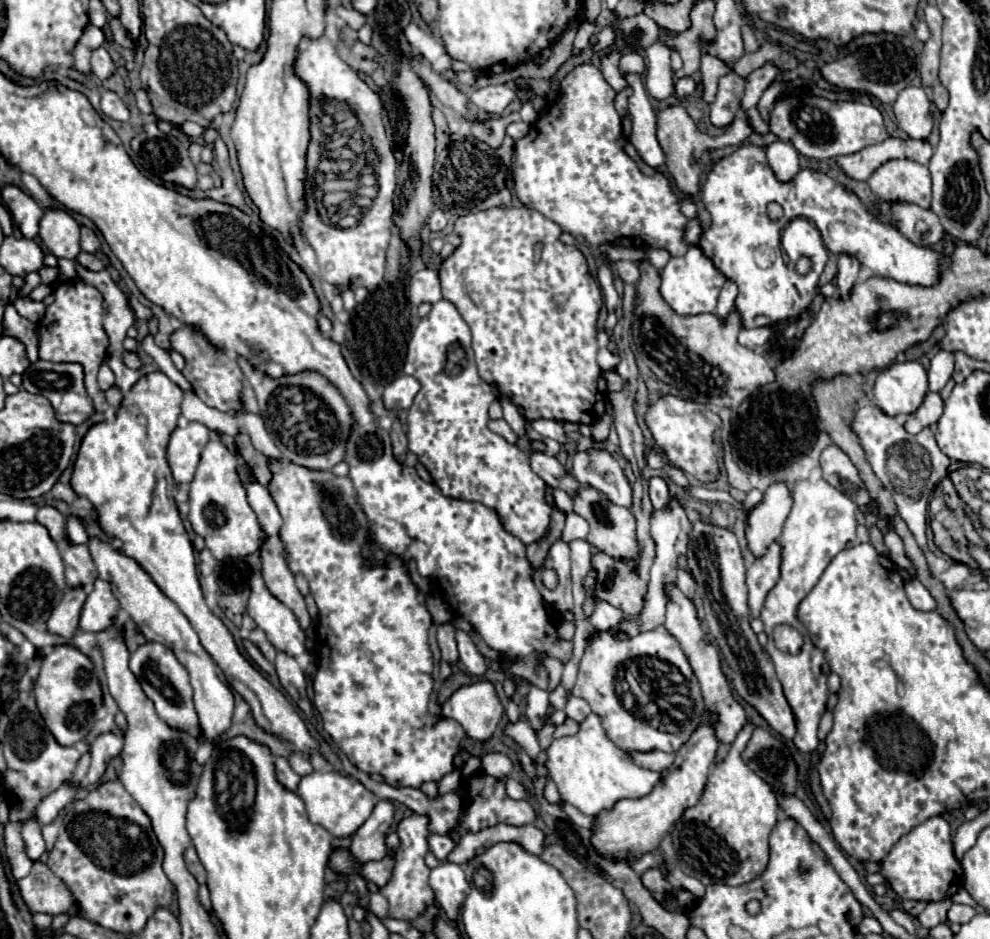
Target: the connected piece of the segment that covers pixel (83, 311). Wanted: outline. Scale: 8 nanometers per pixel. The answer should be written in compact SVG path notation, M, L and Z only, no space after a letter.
M76 278L54 288L54 302L46 308L44 318L38 322L40 358L48 362L80 362L84 366L86 380L90 380L90 398L98 412L104 410L106 400L104 392L98 388L96 374L100 364L106 360L106 350L110 344L102 326L102 314L104 314L102 294L94 286L88 286Z

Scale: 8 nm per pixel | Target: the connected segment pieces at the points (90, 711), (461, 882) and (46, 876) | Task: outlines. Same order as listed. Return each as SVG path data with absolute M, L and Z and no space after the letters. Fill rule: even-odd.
M72 644L54 646L44 656L34 692L36 692L38 710L48 730L56 736L60 744L72 746L84 740L84 736L94 726L94 712L102 704L102 688L94 670L94 662L86 654L82 654Z
M440 862L430 872L430 888L436 894L436 904L446 912L448 918L456 918L464 896L470 892L470 884L464 872L454 862Z
M36 860L30 874L18 882L18 888L32 914L46 912L54 916L72 910L74 896L68 892L66 884L40 860Z

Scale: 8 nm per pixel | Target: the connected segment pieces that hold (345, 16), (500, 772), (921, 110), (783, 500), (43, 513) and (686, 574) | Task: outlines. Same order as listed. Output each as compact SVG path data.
M336 6L336 12L338 12L338 16L340 16L350 28L354 28L354 30L358 30L358 28L366 22L366 16L362 16L362 14L356 12L356 10L346 10L346 8L342 8L342 6Z
M486 754L482 758L482 764L480 764L480 772L486 774L486 776L492 776L496 780L502 780L504 776L508 776L510 770L512 770L512 762L506 756L490 756L490 754Z
M918 86L904 88L898 94L893 111L898 120L898 128L904 130L910 138L926 140L930 136L932 132L930 100L922 88Z
M784 482L768 486L762 502L748 514L746 540L754 556L762 556L766 548L780 538L790 510L792 510L790 488Z
M42 506L36 514L36 522L40 522L42 526L48 528L54 542L62 540L62 536L64 536L64 516L54 506Z
M678 566L678 572L676 572L676 584L678 584L678 588L686 594L686 596L694 596L694 590L696 590L696 582L694 582L694 578L692 578L692 574L690 574L690 570L688 568L680 568Z

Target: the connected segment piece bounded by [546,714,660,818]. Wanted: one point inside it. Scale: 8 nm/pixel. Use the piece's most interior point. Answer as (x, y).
(590, 773)

